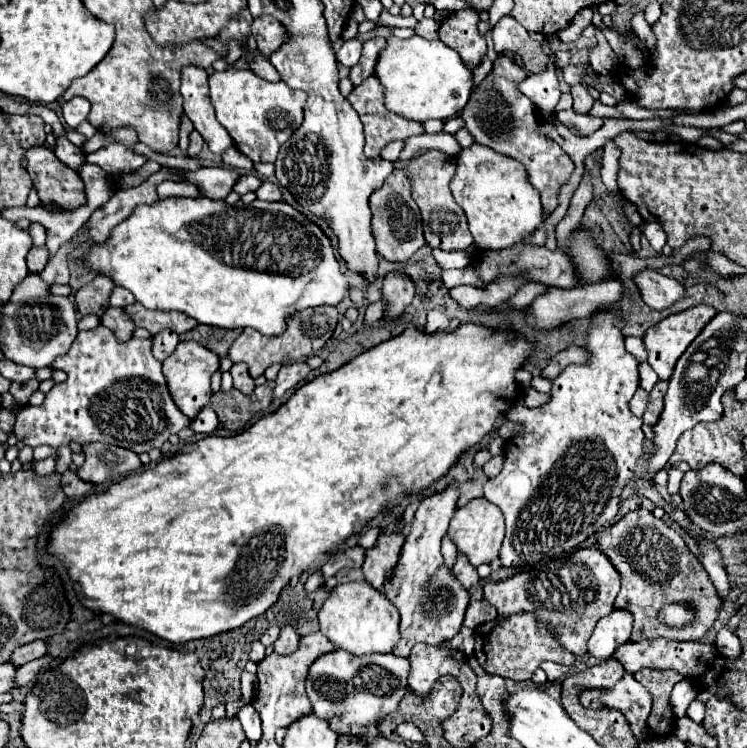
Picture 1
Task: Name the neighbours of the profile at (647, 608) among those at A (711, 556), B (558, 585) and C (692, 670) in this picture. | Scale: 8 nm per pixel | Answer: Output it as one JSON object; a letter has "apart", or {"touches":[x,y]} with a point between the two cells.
{"A":{"touches":[711,580]},"B":{"touches":[615,570]},"C":{"touches":[664,638]}}

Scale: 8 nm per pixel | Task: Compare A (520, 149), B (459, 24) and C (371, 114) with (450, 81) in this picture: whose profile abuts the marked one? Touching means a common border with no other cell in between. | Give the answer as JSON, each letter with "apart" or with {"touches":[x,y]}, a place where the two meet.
{"A":{"touches":[466,103]},"B":{"touches":[457,52]},"C":{"touches":[388,108]}}

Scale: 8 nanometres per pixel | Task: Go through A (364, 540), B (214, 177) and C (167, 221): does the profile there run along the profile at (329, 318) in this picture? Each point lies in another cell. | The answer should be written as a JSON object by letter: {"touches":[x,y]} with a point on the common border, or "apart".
{"A":"apart","B":"apart","C":{"touches":[285,320]}}

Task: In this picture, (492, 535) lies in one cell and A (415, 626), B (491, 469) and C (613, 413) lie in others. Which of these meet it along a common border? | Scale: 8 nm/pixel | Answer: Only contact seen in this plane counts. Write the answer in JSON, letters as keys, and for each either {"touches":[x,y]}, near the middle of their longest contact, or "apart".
{"A":{"touches":[450,519]},"B":"apart","C":{"touches":[503,518]}}

